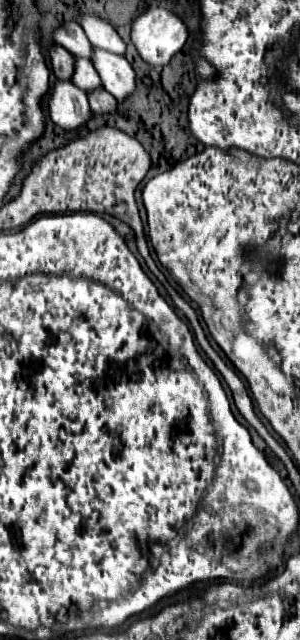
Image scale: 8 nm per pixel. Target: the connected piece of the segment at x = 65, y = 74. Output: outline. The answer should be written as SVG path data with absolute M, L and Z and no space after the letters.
M55 45L51 49L51 65L53 65L53 73L57 79L71 81L75 73L75 57L69 51L65 51L61 45Z

